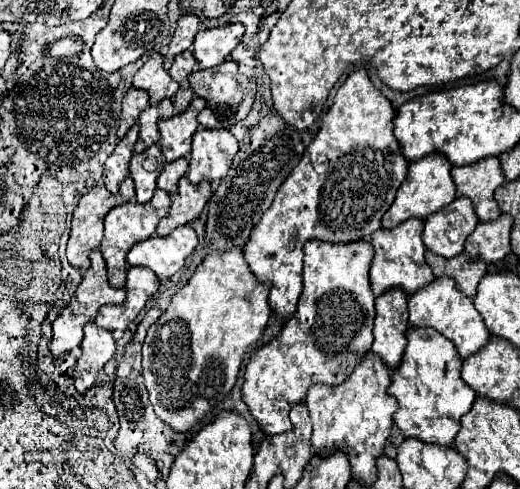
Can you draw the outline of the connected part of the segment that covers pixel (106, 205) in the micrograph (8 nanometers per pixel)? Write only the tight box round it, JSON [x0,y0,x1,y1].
[67,178,135,270]

